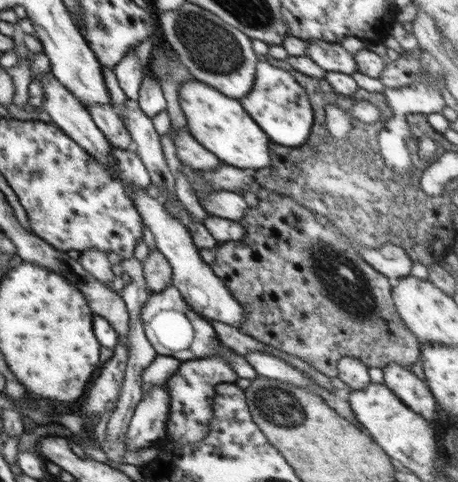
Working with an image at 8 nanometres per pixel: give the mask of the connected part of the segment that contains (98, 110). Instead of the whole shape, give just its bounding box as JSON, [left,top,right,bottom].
[86,104,135,152]

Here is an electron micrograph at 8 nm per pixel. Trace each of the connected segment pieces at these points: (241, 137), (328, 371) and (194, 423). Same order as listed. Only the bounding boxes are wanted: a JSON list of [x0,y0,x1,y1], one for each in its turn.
[[177,79,272,172],[211,187,421,377],[166,355,239,443]]

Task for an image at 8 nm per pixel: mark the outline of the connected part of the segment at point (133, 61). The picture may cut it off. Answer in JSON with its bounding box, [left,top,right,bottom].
[113,48,147,100]

